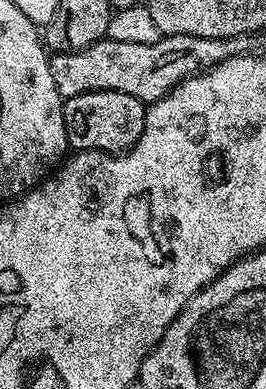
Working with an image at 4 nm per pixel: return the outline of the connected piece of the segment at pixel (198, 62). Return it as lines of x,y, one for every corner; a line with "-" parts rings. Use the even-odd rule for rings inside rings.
161,35
158,42
118,42
107,38
94,42
77,52
57,52
50,59
50,74
54,74
54,86
58,86
58,94
62,97
77,96
94,90
118,90
138,98
144,105
161,100
174,86
178,86
188,76
194,76
212,68
231,56
239,56
249,51
248,36
237,36
234,40
215,40
214,38
198,38
197,36

